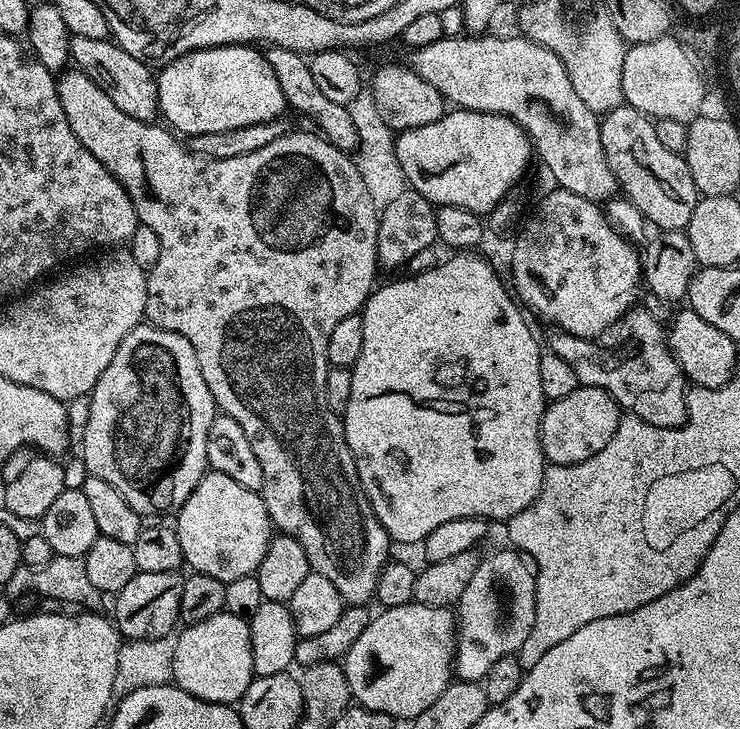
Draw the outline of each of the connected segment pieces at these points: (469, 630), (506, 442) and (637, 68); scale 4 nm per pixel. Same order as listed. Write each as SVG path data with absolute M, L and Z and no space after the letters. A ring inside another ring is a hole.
M519 551L496 552L493 556L484 556L474 576L466 585L458 603L458 623L456 625L456 655L454 672L461 680L483 681L484 675L499 660L507 656L515 657L520 651L522 642L530 638L530 626L534 626L536 609L536 574L529 561Z
M464 250L452 254L449 260L441 259L435 268L406 275L405 280L392 280L384 285L381 283L368 297L362 309L362 354L358 354L358 362L351 367L350 406L346 406L342 413L344 437L350 446L362 490L366 490L366 498L370 498L370 506L378 522L382 522L395 543L397 540L400 544L419 545L428 537L430 530L442 526L442 522L454 522L454 518L479 516L489 522L507 522L514 514L526 510L526 506L530 506L530 502L534 502L542 490L546 467L544 451L540 445L540 427L546 407L542 394L542 377L538 371L542 344L536 341L531 326L524 321L525 313L521 305L506 284L504 289L491 262L476 255L480 254Z
M669 34L658 38L654 42L633 44L625 51L622 62L622 90L624 91L624 104L630 108L637 108L649 118L665 120L674 118L674 122L688 124L700 115L705 82L702 75L695 69L695 64L683 43L675 40L675 35Z

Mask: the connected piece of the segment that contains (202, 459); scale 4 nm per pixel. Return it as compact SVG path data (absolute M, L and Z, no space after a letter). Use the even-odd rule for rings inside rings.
M141 322L137 328L130 330L130 334L126 334L126 338L122 338L122 346L118 346L114 358L110 358L110 366L106 366L106 370L102 370L102 378L98 378L90 395L92 398L90 422L86 422L86 434L82 445L82 451L84 451L82 459L89 473L102 478L102 482L110 482L110 486L114 486L114 490L118 490L118 494L122 494L122 498L126 498L126 502L130 502L130 506L134 506L134 510L139 512L141 517L156 518L159 517L156 516L159 512L175 513L184 505L186 498L190 498L194 486L198 486L204 473L209 471L206 438L210 434L210 422L214 422L214 418L218 415L216 400L210 394L210 386L206 386L206 378L202 378L202 370L198 366L194 346L190 346L190 342L185 336L180 336L170 330L155 328L147 322Z

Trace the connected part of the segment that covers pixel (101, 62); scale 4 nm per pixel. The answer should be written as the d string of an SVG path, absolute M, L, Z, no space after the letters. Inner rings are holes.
M72 36L70 60L79 71L85 72L99 88L106 90L106 94L110 94L110 99L114 102L114 106L118 106L118 110L130 114L130 118L149 122L157 119L160 103L158 102L156 76L154 72L151 72L153 69L145 61L134 58L132 52L120 47L115 40Z

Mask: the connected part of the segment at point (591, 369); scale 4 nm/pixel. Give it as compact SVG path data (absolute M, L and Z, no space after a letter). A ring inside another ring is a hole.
M633 310L624 317L622 321L622 328L625 328L625 330L628 331L628 337L626 337L625 340L617 346L617 348L607 348L607 346L604 344L596 344L600 342L597 342L595 339L585 338L583 336L571 336L570 333L559 330L551 333L553 336L549 338L547 347L554 354L558 354L558 358L564 359L566 363L572 367L574 374L578 374L578 382L581 386L586 388L597 388L606 394L610 394L610 398L614 398L614 402L619 404L625 413L642 418L642 422L650 422L659 428L675 429L677 426L683 425L686 420L686 377L683 370L678 366L678 362L674 358L674 354L668 349L668 337L666 335L665 325L655 321L654 318L652 318L651 315L646 311Z

